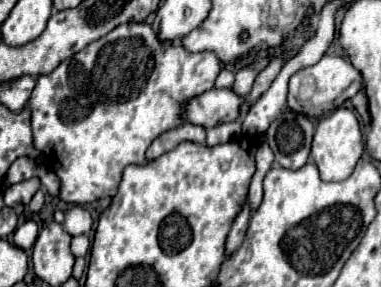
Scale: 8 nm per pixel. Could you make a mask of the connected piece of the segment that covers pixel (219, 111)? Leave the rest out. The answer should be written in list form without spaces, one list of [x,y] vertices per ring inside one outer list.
[[[231,88],[207,90],[187,104],[185,120],[191,124],[201,124],[205,128],[211,128],[223,122],[233,122],[239,118],[243,100],[245,96],[235,94]]]

